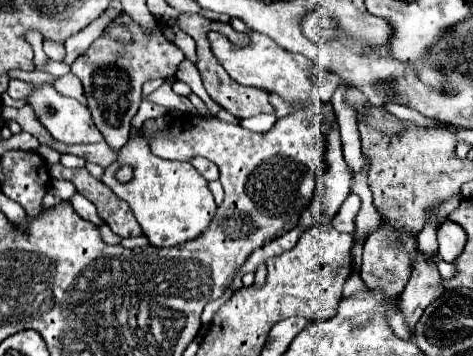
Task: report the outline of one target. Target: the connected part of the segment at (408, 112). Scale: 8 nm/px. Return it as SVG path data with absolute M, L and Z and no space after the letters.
M385 105L389 111L393 111L399 119L403 119L403 121L411 121L411 123L415 123L415 125L419 125L419 127L437 127L437 123L433 123L431 119L427 119L427 117L421 117L417 111L413 111L413 109L409 109L409 107L401 107L401 105Z

